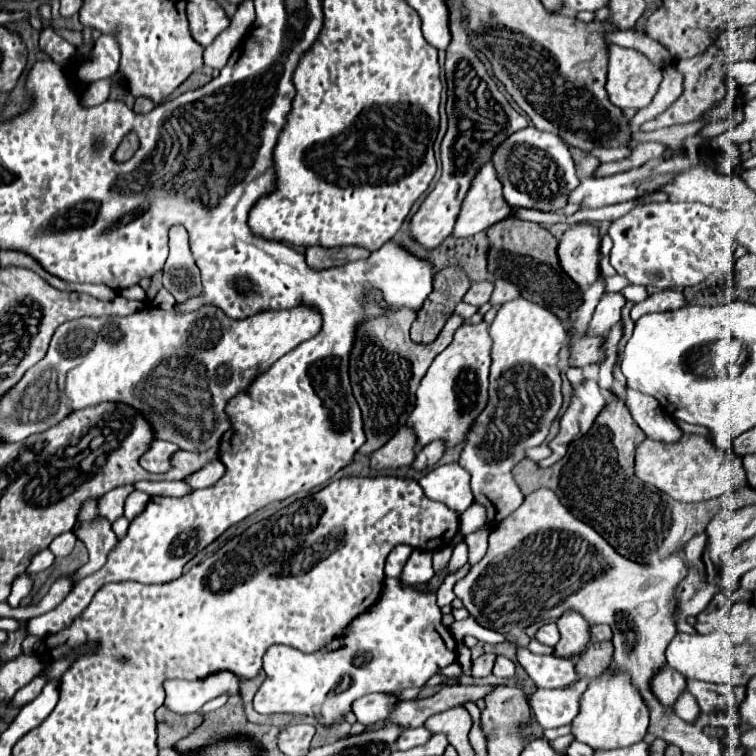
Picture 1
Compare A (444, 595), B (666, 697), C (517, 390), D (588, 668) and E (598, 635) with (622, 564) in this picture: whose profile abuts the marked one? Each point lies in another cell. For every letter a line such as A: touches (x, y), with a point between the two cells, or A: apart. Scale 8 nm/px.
A: touches (459, 580)
B: touches (654, 693)
C: touches (493, 528)
D: touches (613, 653)
E: touches (606, 624)

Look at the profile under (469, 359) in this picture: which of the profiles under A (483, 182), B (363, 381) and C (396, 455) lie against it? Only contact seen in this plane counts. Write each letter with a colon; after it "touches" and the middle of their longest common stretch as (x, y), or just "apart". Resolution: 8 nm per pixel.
A: apart
B: touches (427, 370)
C: touches (414, 434)

